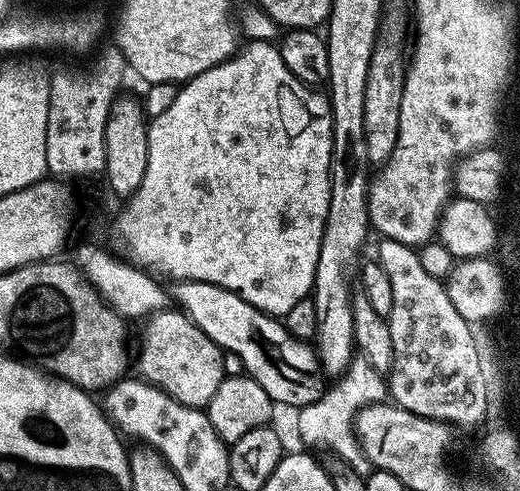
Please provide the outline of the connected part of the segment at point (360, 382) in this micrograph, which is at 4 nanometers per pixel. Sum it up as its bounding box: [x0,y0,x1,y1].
[296,356,387,475]

